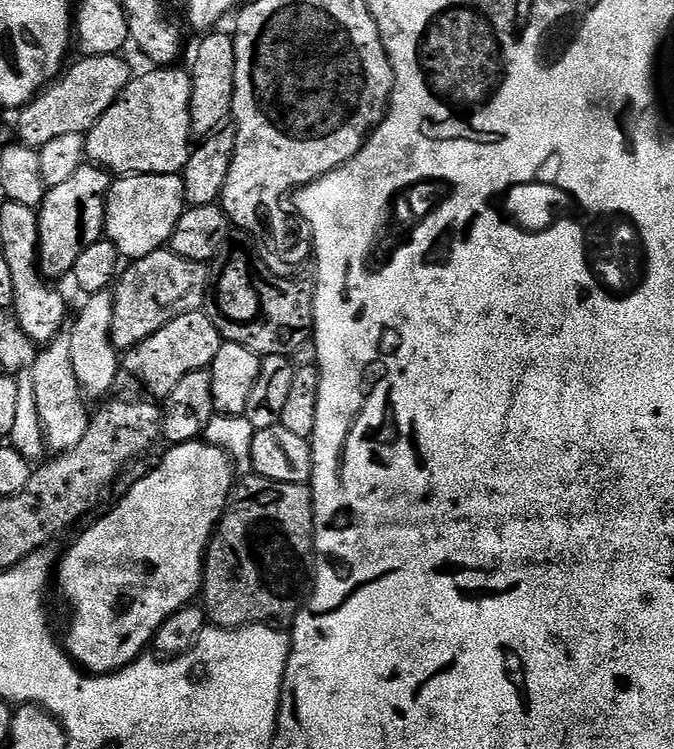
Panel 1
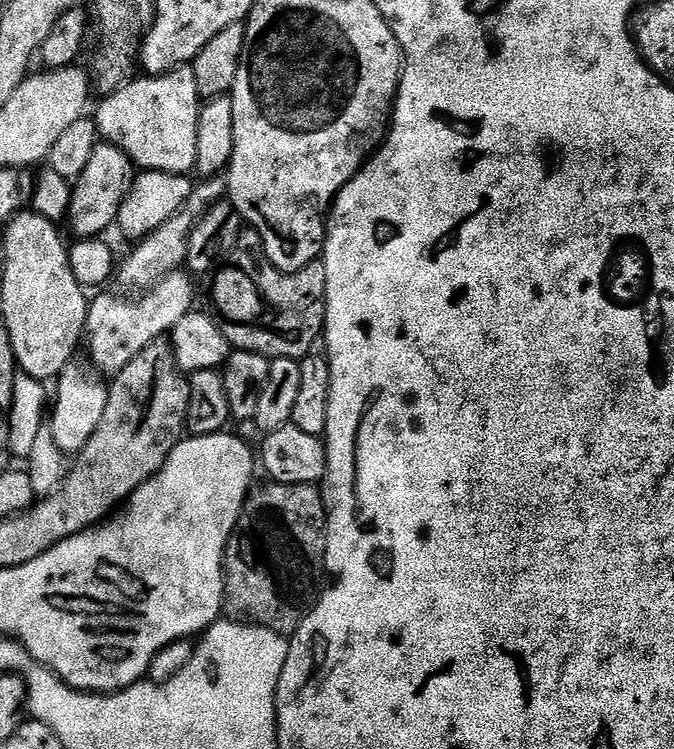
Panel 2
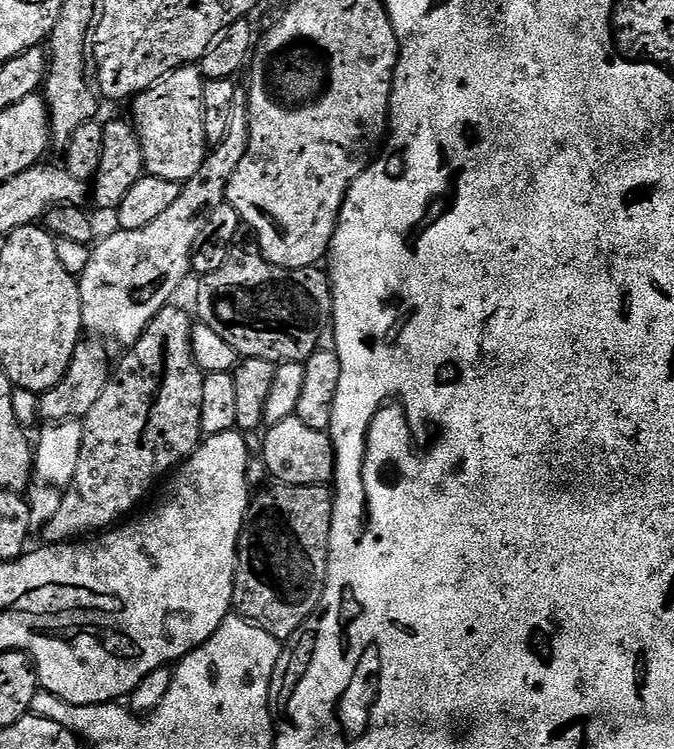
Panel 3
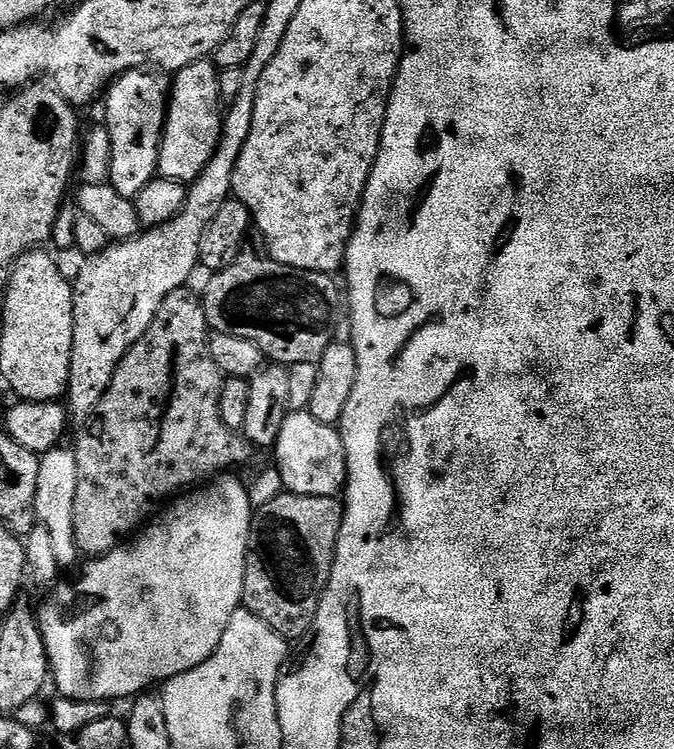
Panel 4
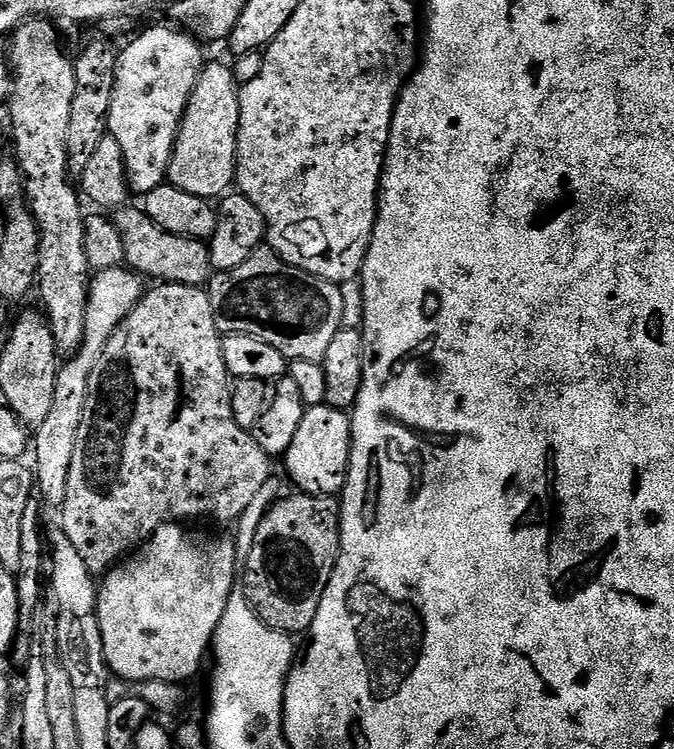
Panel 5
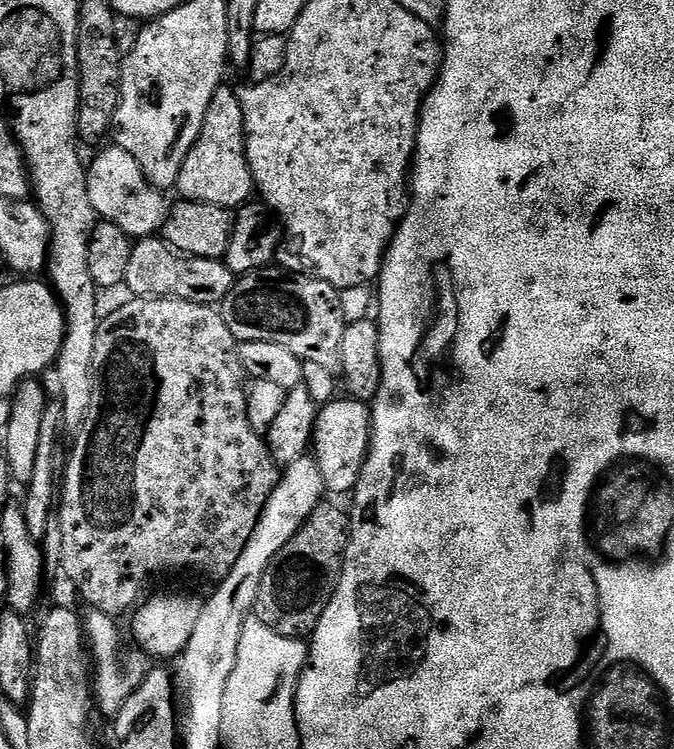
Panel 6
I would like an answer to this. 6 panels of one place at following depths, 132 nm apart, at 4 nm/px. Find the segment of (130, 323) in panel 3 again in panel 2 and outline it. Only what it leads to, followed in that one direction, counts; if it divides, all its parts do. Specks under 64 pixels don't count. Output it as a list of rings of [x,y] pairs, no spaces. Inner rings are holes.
[[[204,178],[199,183],[193,187],[190,198],[186,198],[186,202],[180,207],[178,214],[174,214],[174,218],[162,222],[162,226],[158,226],[158,230],[154,230],[133,247],[136,249],[125,260],[123,257],[119,261],[118,278],[120,274],[120,284],[124,287],[121,289],[139,294],[152,288],[162,277],[177,271],[185,263],[188,255],[188,238],[192,233],[192,227],[214,205],[221,203],[226,196],[226,184],[223,179]]]

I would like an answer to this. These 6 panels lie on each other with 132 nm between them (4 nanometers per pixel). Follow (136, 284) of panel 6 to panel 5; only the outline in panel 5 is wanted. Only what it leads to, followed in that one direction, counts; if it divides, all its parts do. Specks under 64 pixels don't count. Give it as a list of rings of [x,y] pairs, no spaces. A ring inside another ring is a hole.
[[[121,206],[114,212],[116,225],[124,239],[124,264],[127,267],[149,281],[152,279],[152,282],[189,284],[195,288],[209,283],[214,269],[205,241],[187,240],[185,236],[170,234],[152,221],[150,214],[146,214],[143,207],[128,207]]]

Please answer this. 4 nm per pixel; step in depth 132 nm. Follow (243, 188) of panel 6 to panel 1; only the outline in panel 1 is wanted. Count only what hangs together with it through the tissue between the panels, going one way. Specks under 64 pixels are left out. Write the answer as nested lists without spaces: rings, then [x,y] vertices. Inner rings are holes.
[[[160,66],[155,70],[148,70],[152,72],[144,72],[141,74],[133,75],[132,81],[126,86],[126,90],[124,91],[124,95],[120,97],[119,100],[114,102],[114,106],[110,106],[110,110],[106,110],[106,114],[102,114],[102,118],[98,118],[98,122],[86,133],[86,139],[84,141],[84,151],[86,153],[87,159],[91,161],[91,163],[107,170],[109,173],[115,174],[117,177],[122,176],[145,176],[146,174],[158,174],[159,176],[179,176],[184,171],[184,167],[186,166],[186,162],[190,158],[190,154],[192,153],[194,147],[194,137],[192,134],[192,123],[190,122],[190,94],[192,93],[192,77],[189,75],[187,71],[184,72],[180,69],[180,66]]]

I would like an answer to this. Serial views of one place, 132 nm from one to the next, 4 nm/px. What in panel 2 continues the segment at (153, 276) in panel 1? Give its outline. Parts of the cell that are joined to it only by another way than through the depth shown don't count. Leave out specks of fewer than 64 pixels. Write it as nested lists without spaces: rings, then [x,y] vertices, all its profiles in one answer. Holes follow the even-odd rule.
[[[177,270],[162,277],[152,288],[139,293],[139,295],[120,294],[124,296],[115,296],[114,293],[108,292],[109,290],[93,295],[88,306],[88,317],[84,323],[86,348],[88,344],[88,356],[92,359],[93,364],[91,367],[101,377],[114,377],[124,369],[126,362],[131,362],[137,354],[142,354],[142,350],[146,350],[146,346],[150,346],[150,342],[167,337],[172,328],[178,326],[178,322],[182,322],[182,318],[186,318],[188,312],[193,311],[192,299],[195,296],[197,299],[198,288],[197,285],[196,288],[192,285],[191,279],[193,280],[193,277],[187,271]]]

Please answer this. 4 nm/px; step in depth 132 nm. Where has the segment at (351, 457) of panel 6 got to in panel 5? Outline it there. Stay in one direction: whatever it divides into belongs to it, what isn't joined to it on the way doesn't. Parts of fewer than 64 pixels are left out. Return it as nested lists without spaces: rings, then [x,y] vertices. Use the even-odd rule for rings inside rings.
[[[327,402],[314,405],[309,407],[307,411],[305,411],[304,417],[302,418],[302,422],[298,425],[298,431],[294,433],[294,442],[290,442],[290,450],[285,452],[282,457],[282,463],[288,467],[288,476],[293,480],[294,483],[297,484],[299,491],[301,493],[307,494],[309,496],[336,496],[337,494],[343,493],[344,491],[344,483],[348,481],[348,463],[350,462],[350,454],[352,453],[352,417],[349,415],[345,409],[342,408],[331,408],[327,404]]]

